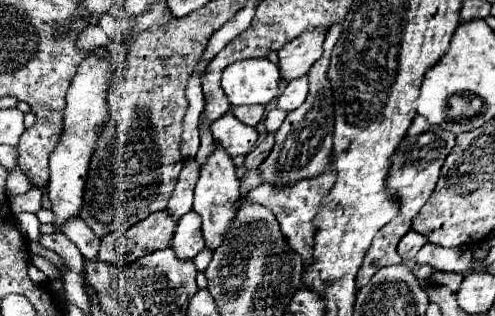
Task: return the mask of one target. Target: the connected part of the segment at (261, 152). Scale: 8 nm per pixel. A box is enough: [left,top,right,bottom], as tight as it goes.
[243,133,273,171]

